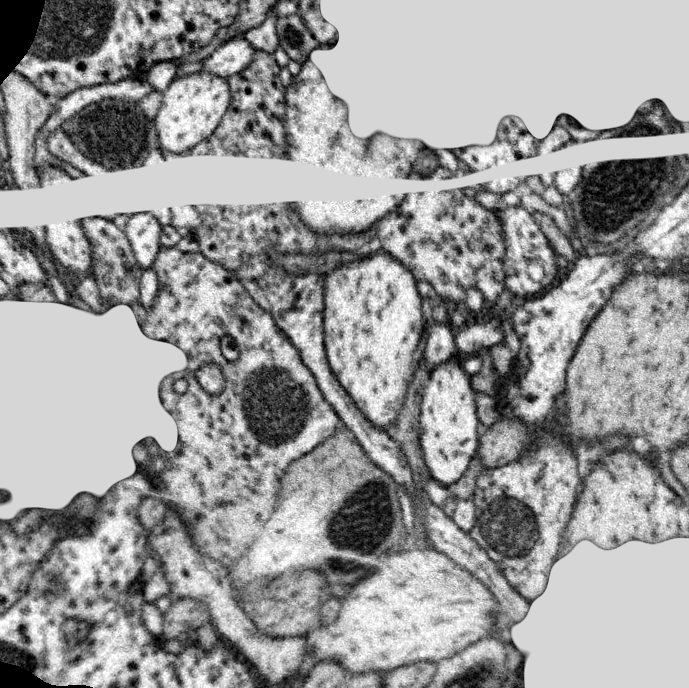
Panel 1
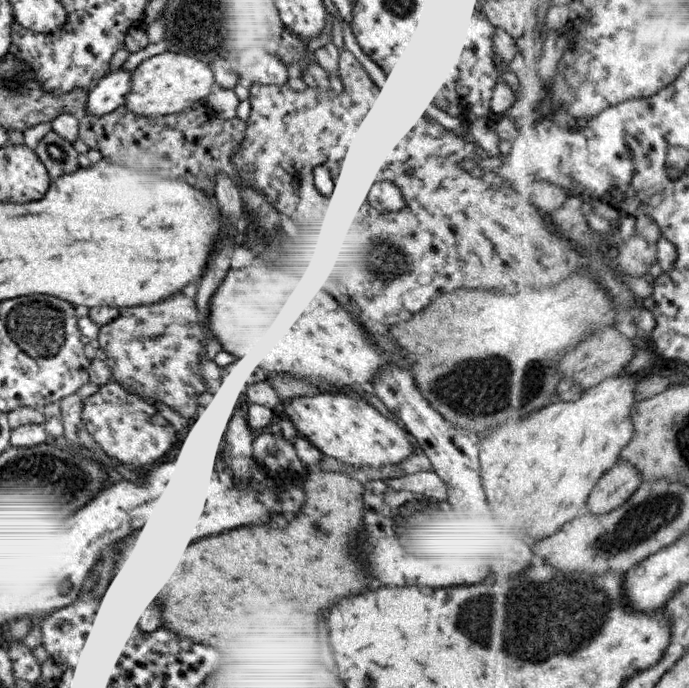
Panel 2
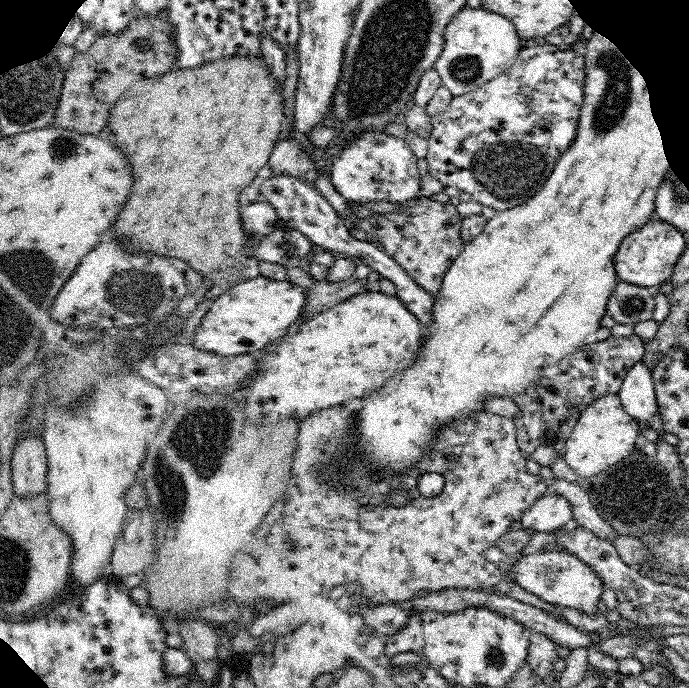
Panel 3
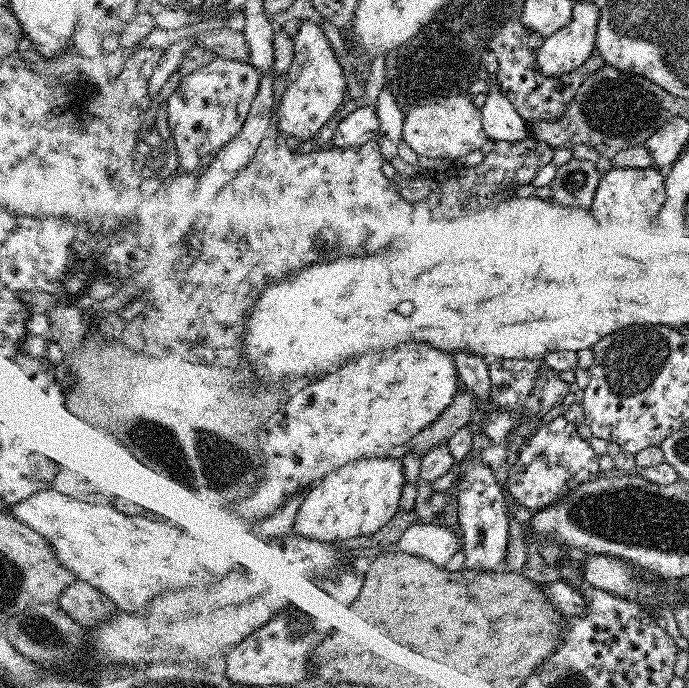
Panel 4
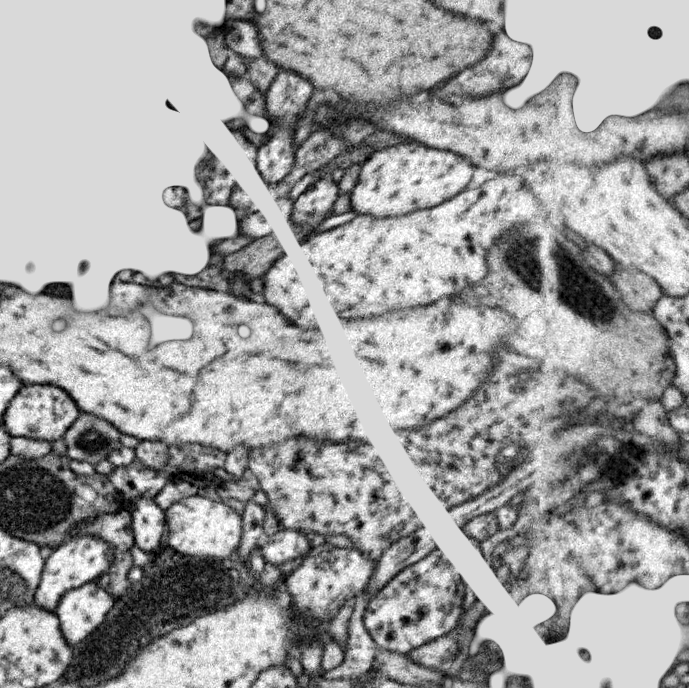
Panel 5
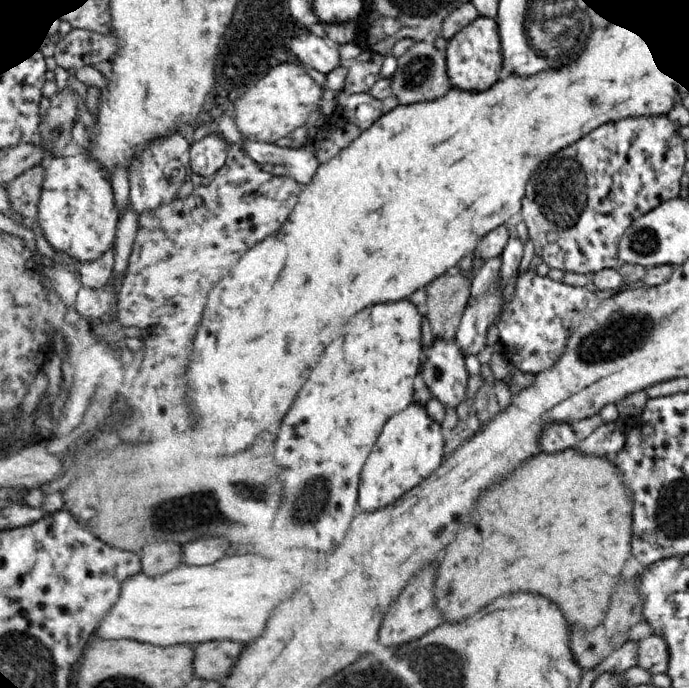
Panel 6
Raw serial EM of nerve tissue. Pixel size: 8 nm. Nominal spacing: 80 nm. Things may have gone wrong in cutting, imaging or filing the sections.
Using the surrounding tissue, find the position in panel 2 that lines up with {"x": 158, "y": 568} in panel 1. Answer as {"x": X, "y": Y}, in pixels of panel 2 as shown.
{"x": 596, "y": 219}

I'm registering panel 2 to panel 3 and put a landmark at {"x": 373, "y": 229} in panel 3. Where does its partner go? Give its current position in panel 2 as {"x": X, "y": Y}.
{"x": 180, "y": 388}

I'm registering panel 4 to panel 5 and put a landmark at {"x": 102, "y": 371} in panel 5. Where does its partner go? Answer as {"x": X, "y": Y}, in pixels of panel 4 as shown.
{"x": 589, "y": 255}

